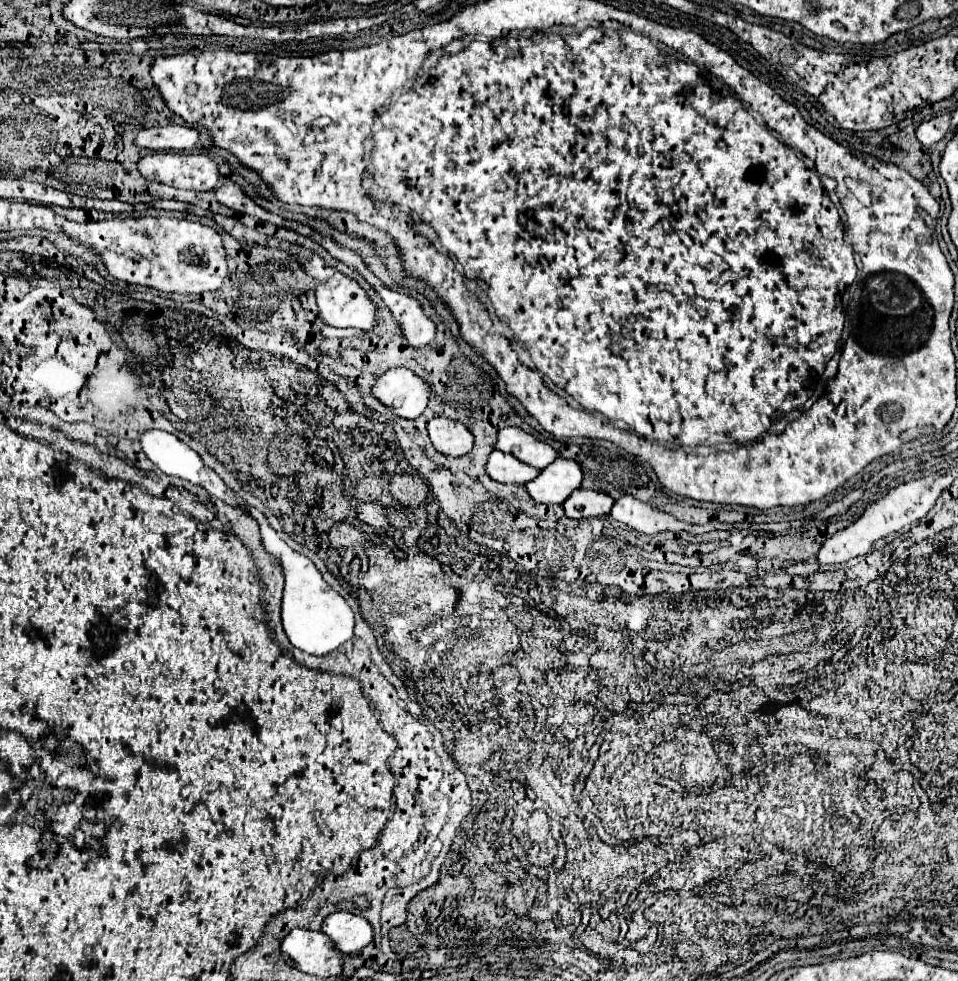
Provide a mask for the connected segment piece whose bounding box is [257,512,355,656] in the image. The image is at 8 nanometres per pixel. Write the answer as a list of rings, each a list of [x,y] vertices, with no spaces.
[[[261,512],[261,516],[257,516],[257,520],[259,520],[259,526],[261,526],[261,538],[263,538],[265,548],[281,560],[281,566],[283,566],[283,572],[285,572],[281,620],[283,620],[283,630],[285,630],[287,638],[289,638],[289,642],[291,642],[295,648],[299,648],[299,650],[303,650],[303,652],[307,652],[307,654],[313,654],[313,656],[323,656],[323,654],[327,654],[327,652],[343,646],[343,644],[345,644],[347,640],[351,640],[353,634],[355,634],[355,632],[353,632],[353,630],[355,630],[355,616],[353,616],[353,610],[351,610],[351,606],[347,604],[347,600],[323,580],[321,572],[317,570],[317,566],[315,566],[307,556],[295,552],[293,548],[289,548],[289,546],[279,538],[279,534],[269,526],[269,522],[267,522],[267,518],[263,516],[263,512]]]

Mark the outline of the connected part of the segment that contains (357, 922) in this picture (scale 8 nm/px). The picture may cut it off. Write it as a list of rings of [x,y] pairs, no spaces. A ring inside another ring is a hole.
[[[351,912],[329,914],[321,932],[325,932],[343,954],[355,954],[373,942],[371,924],[363,916]]]

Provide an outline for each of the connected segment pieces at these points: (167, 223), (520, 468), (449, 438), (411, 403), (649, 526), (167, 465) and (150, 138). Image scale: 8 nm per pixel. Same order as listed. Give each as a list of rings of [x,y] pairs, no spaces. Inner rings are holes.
[[[57,216],[57,232],[67,232],[71,238],[101,254],[111,276],[165,294],[201,294],[219,290],[229,274],[221,234],[211,226],[187,218],[143,216],[79,224]]]
[[[493,450],[487,462],[487,474],[497,480],[497,482],[505,482],[505,484],[525,484],[531,482],[539,476],[539,470],[533,466],[527,466],[523,462],[519,462],[515,456]]]
[[[433,418],[427,424],[429,436],[437,452],[443,452],[447,456],[465,456],[467,452],[473,450],[473,434],[463,426],[459,420],[449,420],[449,418]]]
[[[405,366],[387,370],[373,388],[375,396],[401,418],[417,418],[429,404],[431,384]]]
[[[623,496],[615,502],[615,506],[611,508],[611,516],[621,522],[627,524],[629,528],[641,532],[641,534],[657,534],[657,532],[665,532],[665,530],[685,530],[694,534],[703,530],[702,526],[687,524],[683,520],[677,520],[675,516],[661,512],[641,500],[637,500],[635,496]]]
[[[149,430],[149,432],[145,432],[145,434],[141,436],[141,448],[143,448],[145,456],[147,456],[153,464],[157,464],[165,474],[179,476],[179,478],[185,478],[185,480],[189,480],[189,482],[193,482],[193,484],[199,484],[199,486],[203,486],[211,496],[229,498],[229,492],[231,492],[231,490],[229,490],[227,484],[219,478],[219,474],[217,474],[215,470],[207,468],[207,466],[203,464],[201,456],[199,456],[193,448],[189,448],[185,442],[181,442],[175,434],[171,434],[171,432],[161,432],[161,430]]]
[[[159,126],[137,132],[135,144],[149,150],[191,150],[199,144],[199,132],[193,126]]]

